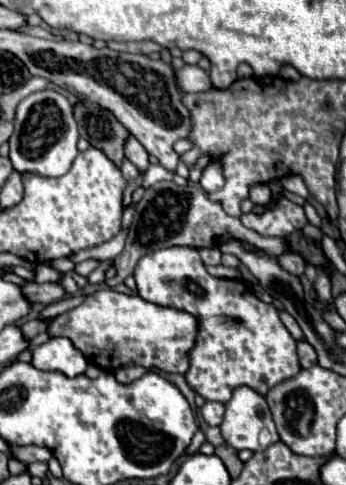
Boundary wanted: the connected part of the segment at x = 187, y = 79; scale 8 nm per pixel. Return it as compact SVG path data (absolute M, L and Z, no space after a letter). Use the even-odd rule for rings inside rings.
M183 65L181 69L175 69L175 79L179 81L179 89L183 93L195 93L195 91L207 91L211 89L209 73L199 69L197 65Z

